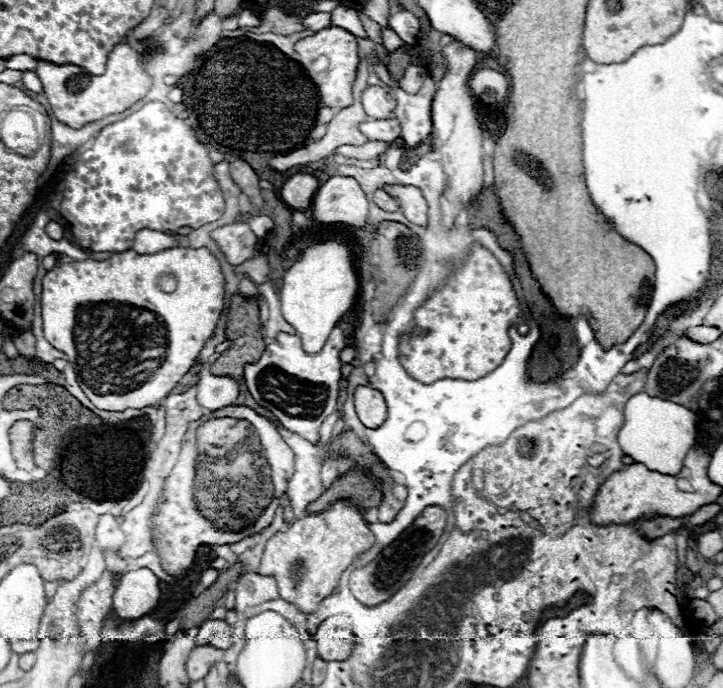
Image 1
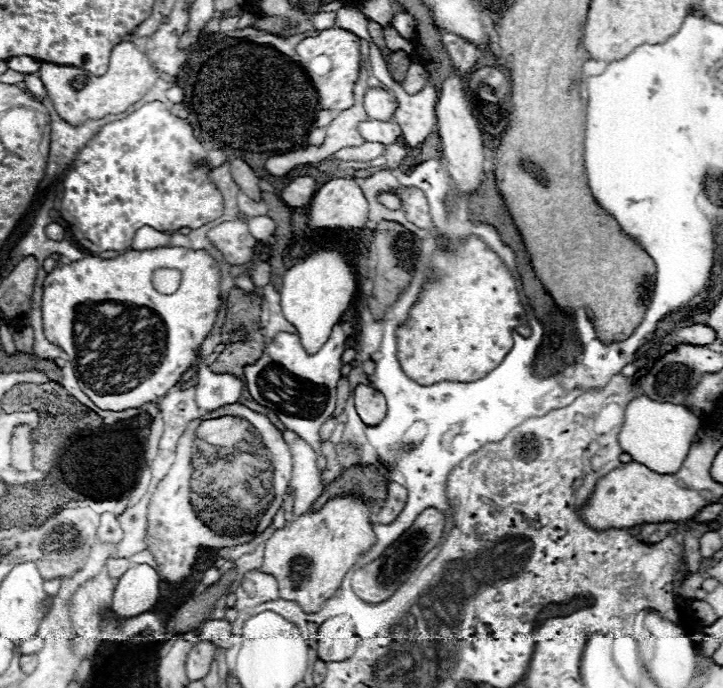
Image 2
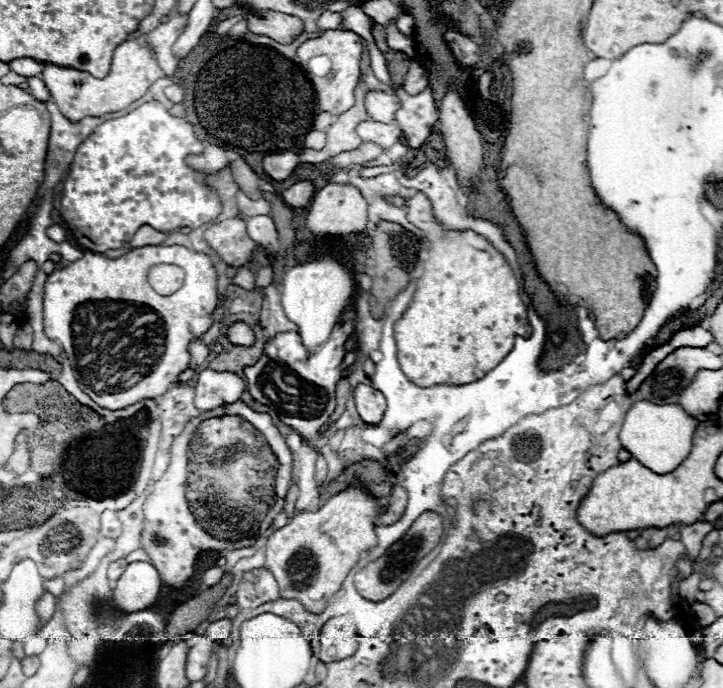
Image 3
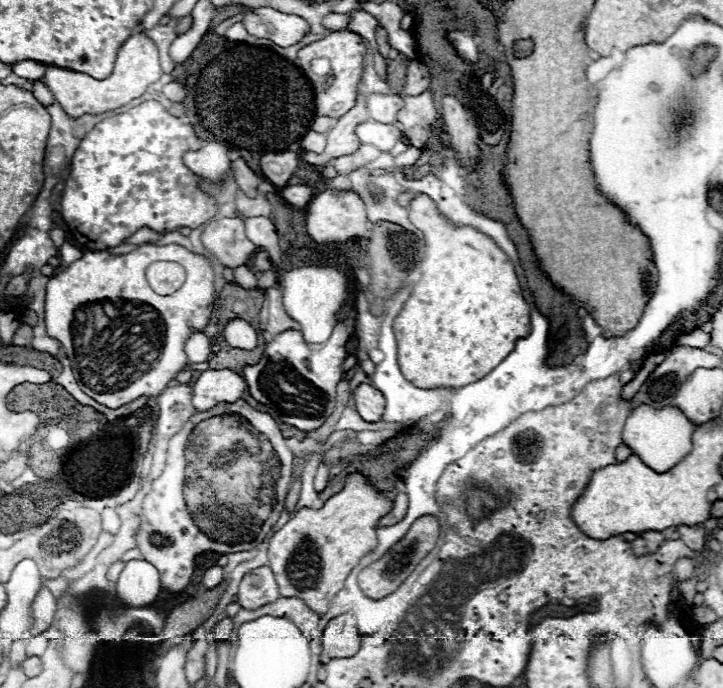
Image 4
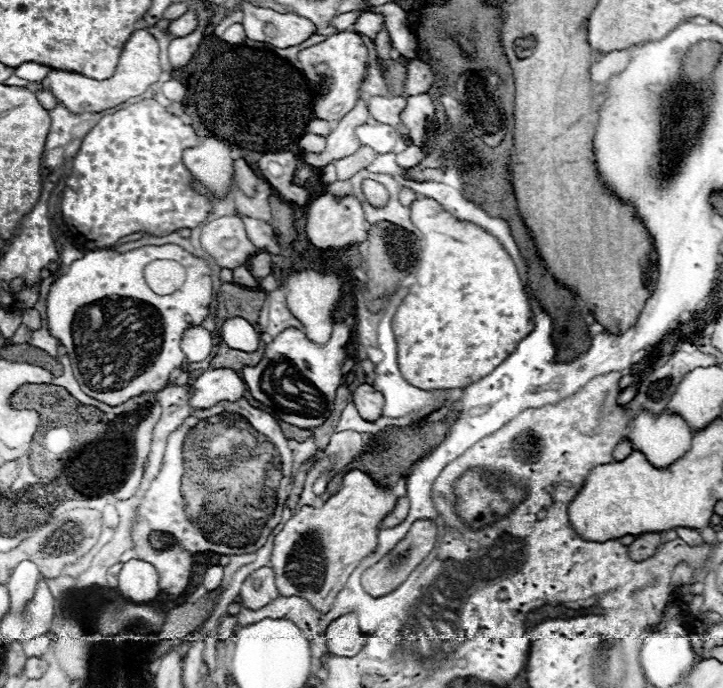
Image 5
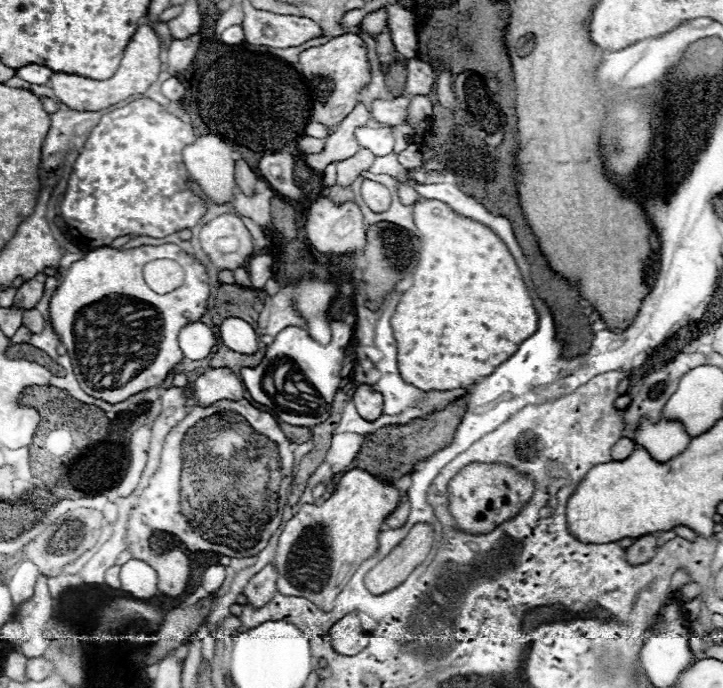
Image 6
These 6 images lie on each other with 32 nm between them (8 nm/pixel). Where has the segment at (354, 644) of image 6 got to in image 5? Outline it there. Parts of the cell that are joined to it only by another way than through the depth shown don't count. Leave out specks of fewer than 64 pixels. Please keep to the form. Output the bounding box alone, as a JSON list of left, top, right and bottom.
[324,614,366,656]

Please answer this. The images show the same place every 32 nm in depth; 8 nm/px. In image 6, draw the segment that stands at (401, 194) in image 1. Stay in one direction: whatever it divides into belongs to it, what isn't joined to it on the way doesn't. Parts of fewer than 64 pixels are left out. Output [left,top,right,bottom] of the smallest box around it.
[392,198,538,390]

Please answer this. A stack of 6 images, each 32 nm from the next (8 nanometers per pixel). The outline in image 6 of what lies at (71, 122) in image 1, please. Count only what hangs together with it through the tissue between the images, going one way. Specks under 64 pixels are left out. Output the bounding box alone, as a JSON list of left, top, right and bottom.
[48,26,162,112]

